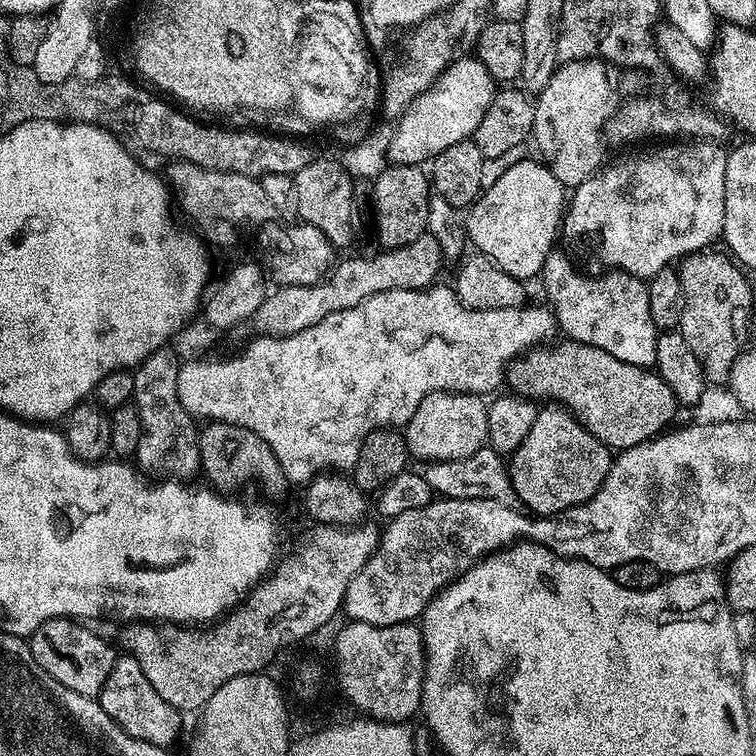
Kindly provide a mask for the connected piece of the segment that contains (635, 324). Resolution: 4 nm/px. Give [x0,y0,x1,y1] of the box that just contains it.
[542,250,658,368]

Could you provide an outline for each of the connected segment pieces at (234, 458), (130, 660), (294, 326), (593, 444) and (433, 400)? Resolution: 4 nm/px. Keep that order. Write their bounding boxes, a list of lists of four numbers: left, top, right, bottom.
[[199,420,286,496],[98,655,181,748],[254,235,446,336],[509,405,613,517],[402,392,488,462]]

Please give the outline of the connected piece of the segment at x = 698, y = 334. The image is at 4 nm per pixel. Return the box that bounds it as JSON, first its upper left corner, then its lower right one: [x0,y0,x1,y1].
[679,250,752,382]

